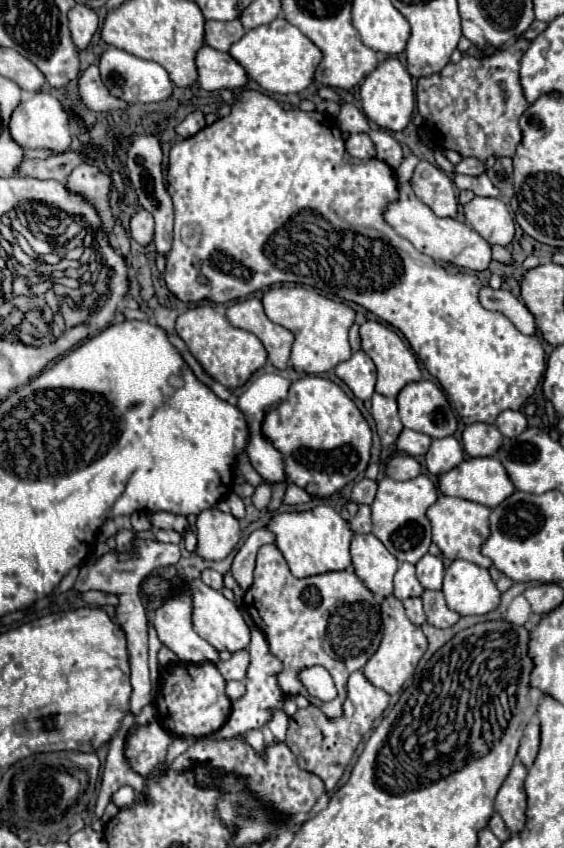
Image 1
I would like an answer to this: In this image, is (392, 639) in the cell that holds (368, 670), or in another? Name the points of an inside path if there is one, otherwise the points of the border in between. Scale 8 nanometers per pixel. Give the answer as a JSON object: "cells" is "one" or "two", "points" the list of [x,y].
{"cells":"one","points":[[391,661]]}

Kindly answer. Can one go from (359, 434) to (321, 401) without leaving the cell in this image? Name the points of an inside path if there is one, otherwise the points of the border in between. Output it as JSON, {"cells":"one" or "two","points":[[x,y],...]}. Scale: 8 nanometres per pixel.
{"cells":"one","points":[[347,428],[344,401]]}

